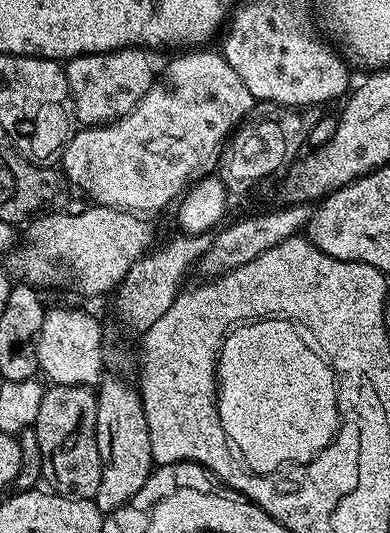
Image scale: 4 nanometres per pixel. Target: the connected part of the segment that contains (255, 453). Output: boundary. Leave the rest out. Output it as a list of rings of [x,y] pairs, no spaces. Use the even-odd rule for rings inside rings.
[[[252,320],[232,328],[219,348],[219,363],[215,365],[218,418],[231,439],[231,447],[253,472],[277,472],[284,466],[316,460],[333,443],[339,431],[335,372],[305,336],[303,341],[302,335],[304,333],[289,320]]]

